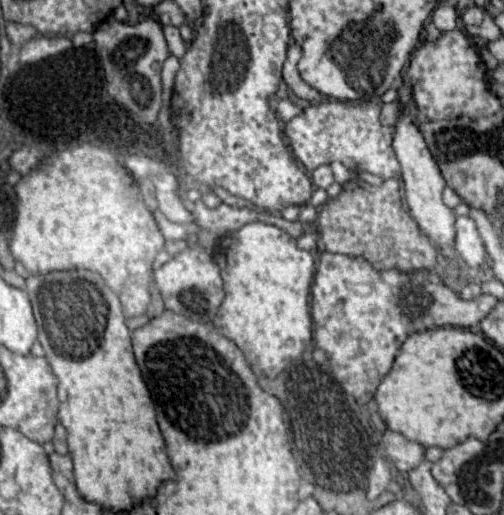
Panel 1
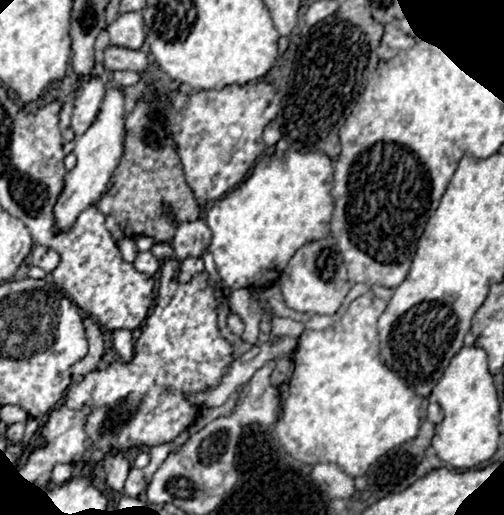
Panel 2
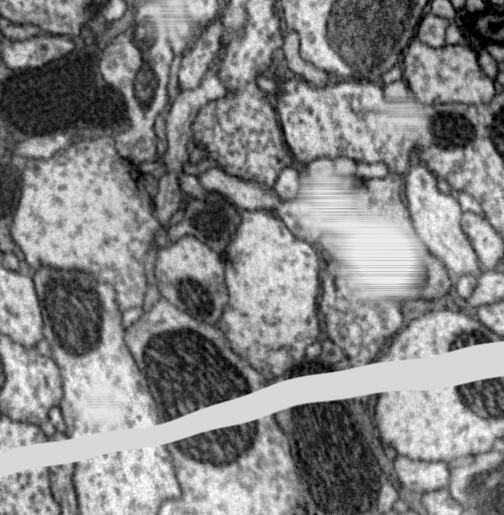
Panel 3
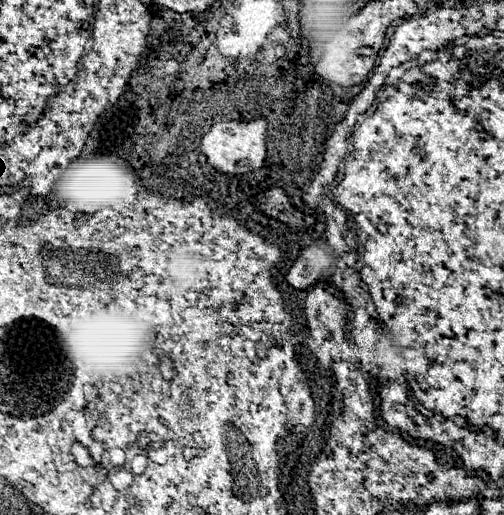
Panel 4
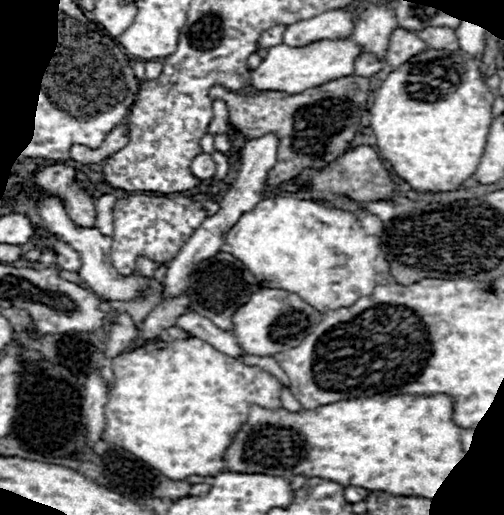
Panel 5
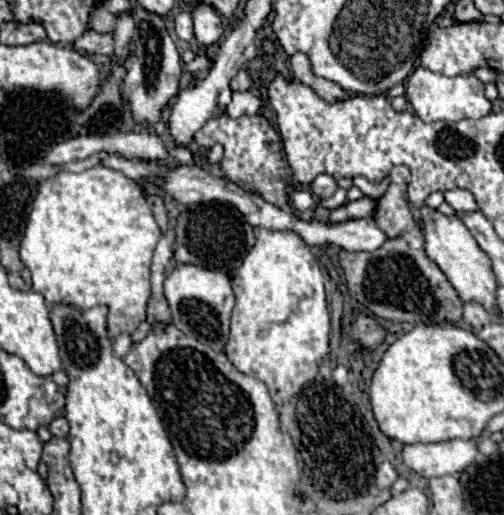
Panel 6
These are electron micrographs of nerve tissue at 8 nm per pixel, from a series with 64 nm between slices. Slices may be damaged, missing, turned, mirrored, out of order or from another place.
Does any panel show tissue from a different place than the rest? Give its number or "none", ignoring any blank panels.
4

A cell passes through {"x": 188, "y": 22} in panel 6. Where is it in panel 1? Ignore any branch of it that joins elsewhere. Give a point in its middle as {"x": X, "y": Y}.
{"x": 166, "y": 12}

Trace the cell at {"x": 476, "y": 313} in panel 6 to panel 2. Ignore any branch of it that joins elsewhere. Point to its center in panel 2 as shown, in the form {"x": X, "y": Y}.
{"x": 121, "y": 77}

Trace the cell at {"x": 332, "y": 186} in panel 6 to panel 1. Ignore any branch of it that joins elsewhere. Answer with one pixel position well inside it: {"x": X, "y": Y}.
{"x": 323, "y": 177}

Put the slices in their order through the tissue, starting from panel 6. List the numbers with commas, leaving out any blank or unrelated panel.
6, 5, 3, 2, 1

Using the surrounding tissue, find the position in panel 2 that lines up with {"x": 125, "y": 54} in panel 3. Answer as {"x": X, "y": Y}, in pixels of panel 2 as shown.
{"x": 201, "y": 483}

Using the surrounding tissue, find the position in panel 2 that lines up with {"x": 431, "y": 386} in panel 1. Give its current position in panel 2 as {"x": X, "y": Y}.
{"x": 218, "y": 40}

